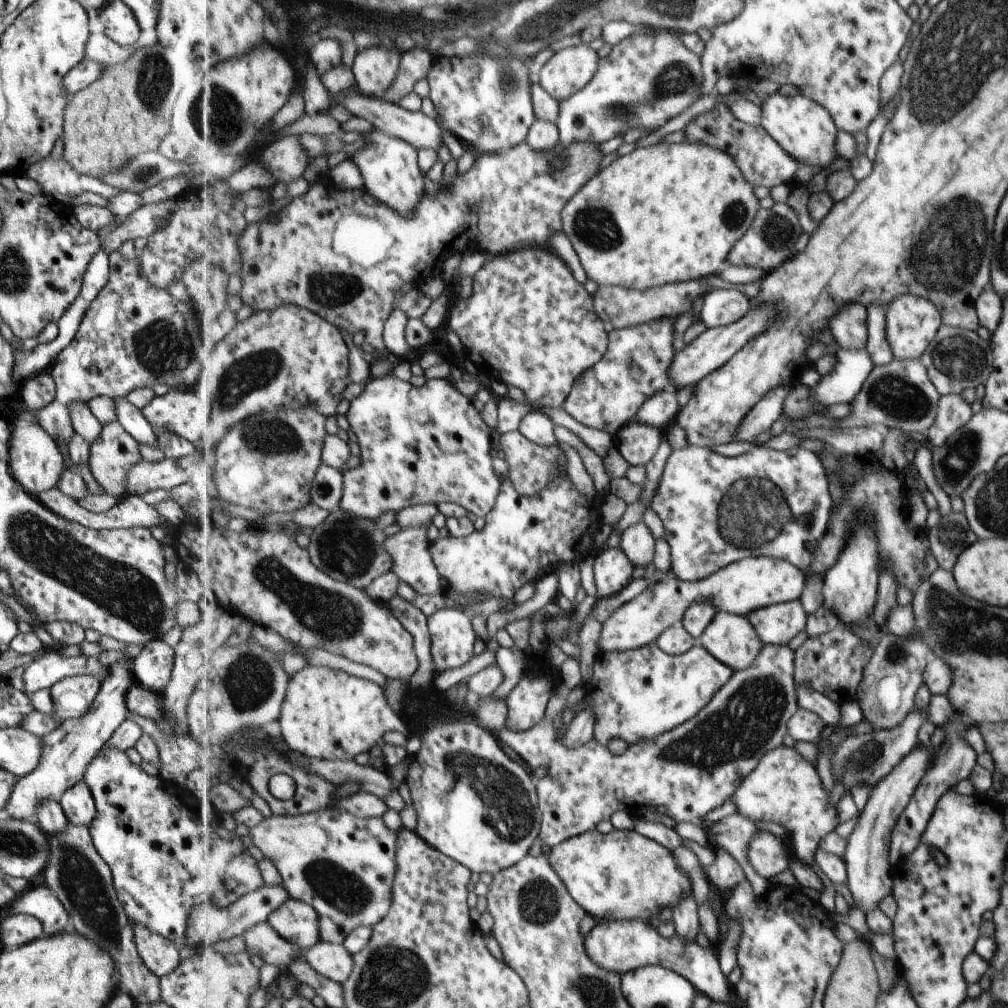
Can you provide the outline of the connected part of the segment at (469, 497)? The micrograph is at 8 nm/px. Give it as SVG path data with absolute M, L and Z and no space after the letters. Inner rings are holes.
M460 364L451 367L451 375L444 379L431 379L426 380L422 387L415 387L411 382L401 380L394 374L388 374L379 379L368 379L368 387L360 397L353 398L350 404L350 408L345 415L354 434L358 438L358 444L361 448L360 464L354 469L351 469L344 473L344 495L341 501L341 508L343 511L350 512L352 515L377 520L381 514L385 512L394 512L397 514L399 511L403 511L404 508L413 505L440 505L441 503L457 503L464 506L469 513L475 516L482 516L487 519L487 516L496 507L497 499L499 498L499 492L502 491L501 480L499 476L495 474L493 470L493 456L491 456L491 428L485 424L485 420L481 418L481 414L477 412L477 408L473 406L473 400L463 396L457 386L455 386L456 380L463 378L465 371L461 368Z

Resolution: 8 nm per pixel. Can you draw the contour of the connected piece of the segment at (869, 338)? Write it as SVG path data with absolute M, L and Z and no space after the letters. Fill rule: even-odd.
M879 305L866 307L866 353L869 355L871 367L881 366L894 358L890 351L885 331L885 309Z

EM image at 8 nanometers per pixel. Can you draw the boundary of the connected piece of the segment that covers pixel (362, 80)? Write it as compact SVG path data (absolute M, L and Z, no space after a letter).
M387 46L371 47L356 55L353 72L356 88L368 97L380 97L396 82L402 54Z

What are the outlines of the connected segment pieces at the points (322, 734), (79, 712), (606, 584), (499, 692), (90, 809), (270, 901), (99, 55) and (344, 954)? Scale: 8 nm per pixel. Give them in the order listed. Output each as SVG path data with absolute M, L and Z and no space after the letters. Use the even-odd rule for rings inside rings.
M307 664L292 676L288 691L278 718L281 738L288 746L317 760L349 760L368 753L375 744L381 744L388 732L400 732L411 736L409 726L401 720L401 715L389 702L386 690L376 682L349 674L348 672Z
M87 675L58 680L50 688L54 715L61 721L77 720L89 710L99 687L99 680Z
M603 548L595 559L594 575L598 598L607 599L619 595L632 582L635 566L621 548Z
M515 646L513 648L498 647L495 656L497 656L496 666L503 672L503 682L501 686L491 694L490 698L502 702L507 701L510 692L519 684L523 676L524 654Z
M81 780L68 788L58 800L63 814L72 825L88 827L95 816L95 805L87 785Z
M265 884L260 889L241 897L235 904L228 907L221 908L213 905L196 906L189 911L188 921L184 928L184 938L187 938L193 944L215 946L215 944L222 940L243 937L250 928L259 923L267 922L270 914L275 912L275 909L278 909L290 898L290 893L285 886Z
M91 33L84 44L84 58L102 65L125 62L137 46L122 47L109 40L103 33Z
M319 941L305 952L309 964L323 976L342 985L351 976L354 969L354 956L343 945Z

